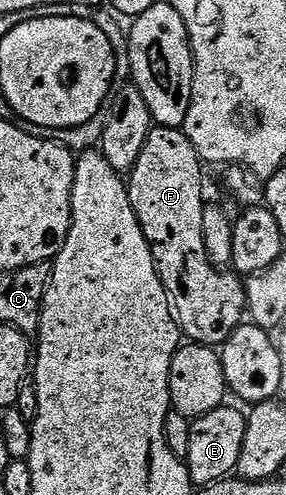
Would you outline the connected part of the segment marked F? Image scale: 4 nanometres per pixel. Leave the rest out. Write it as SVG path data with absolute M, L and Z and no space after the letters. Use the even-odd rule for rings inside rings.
M156 126L146 138L146 146L142 146L142 154L132 167L126 183L130 206L134 206L134 214L146 234L146 242L152 251L160 280L172 302L181 333L189 341L197 344L223 346L232 331L245 323L248 294L245 281L239 275L215 268L208 260L202 238L202 218L206 201L204 201L204 176L200 173L200 168L202 169L200 155L194 150L190 138L186 138L181 129Z

